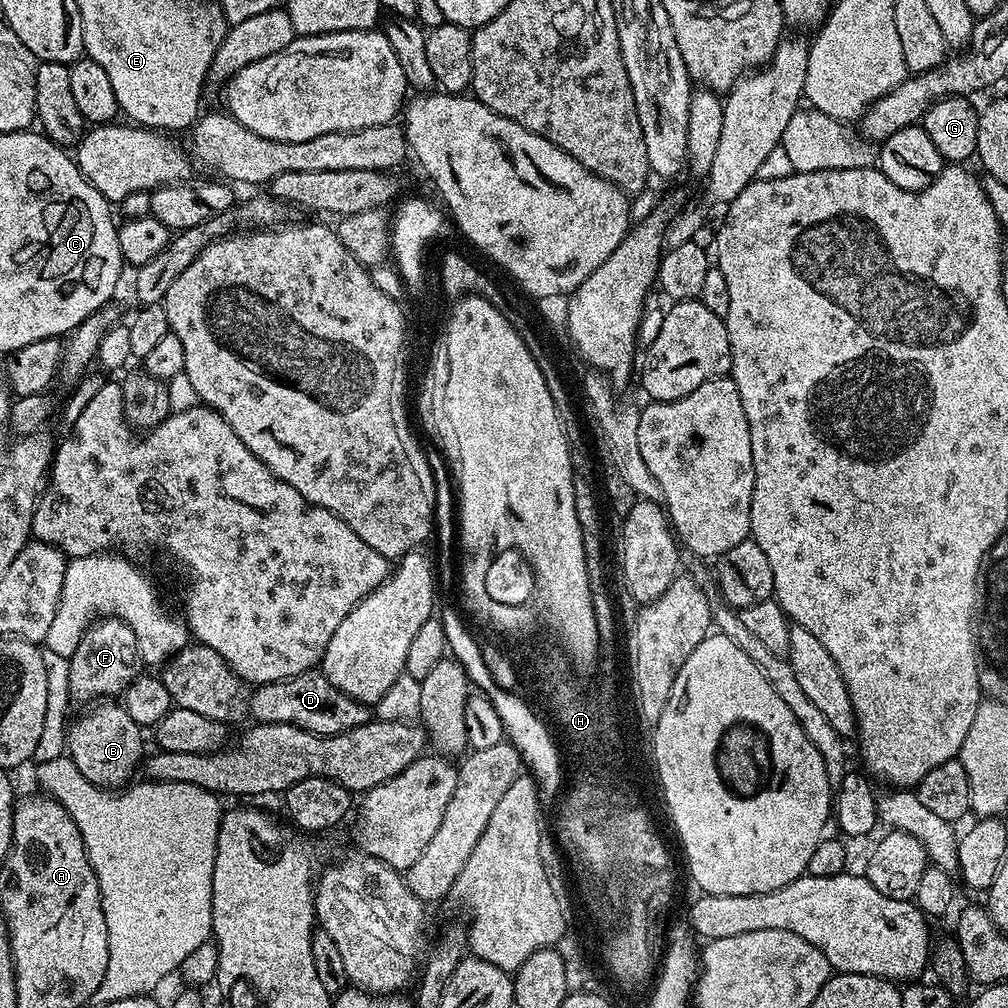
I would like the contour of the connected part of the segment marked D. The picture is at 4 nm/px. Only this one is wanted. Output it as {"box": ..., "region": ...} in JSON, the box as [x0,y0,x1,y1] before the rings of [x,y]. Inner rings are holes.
{"box":[246,670,370,736],"region":[[[320,670],[255,685],[247,697],[246,708],[250,716],[252,712],[251,719],[257,724],[293,724],[319,736],[333,736],[357,728],[359,724],[367,724],[370,719],[369,709],[365,705],[342,694],[342,690],[334,687]]]}

